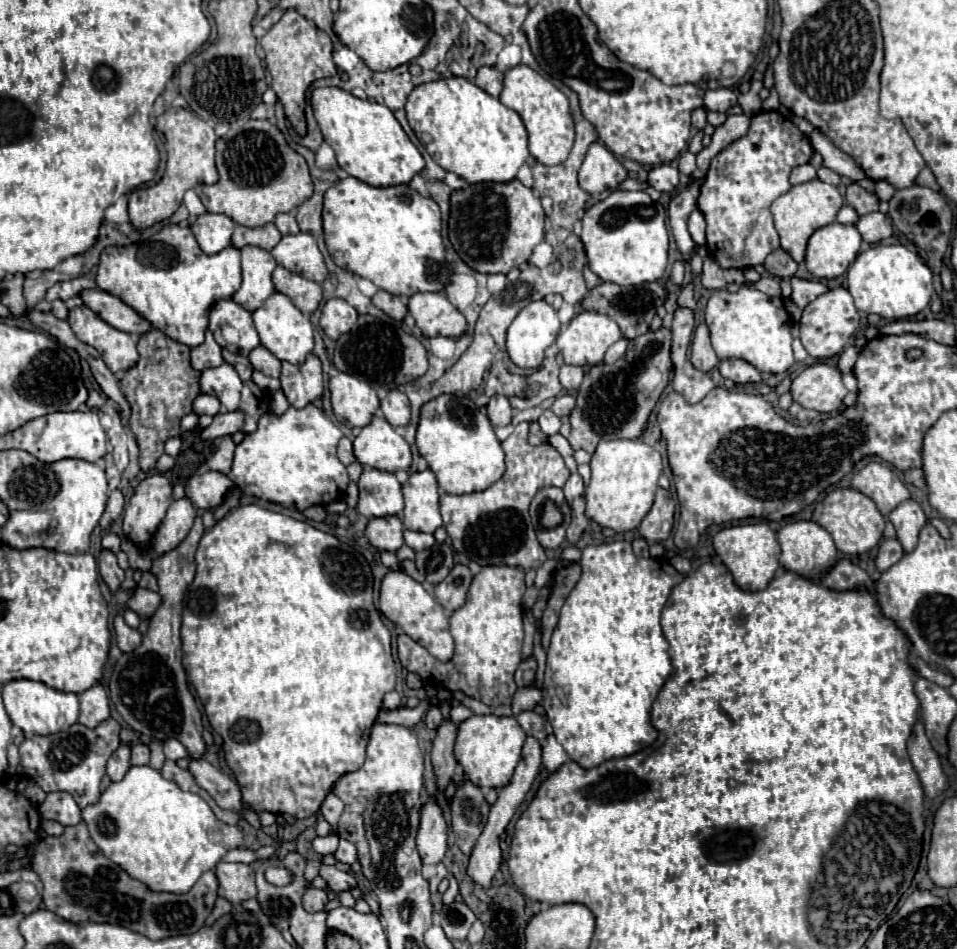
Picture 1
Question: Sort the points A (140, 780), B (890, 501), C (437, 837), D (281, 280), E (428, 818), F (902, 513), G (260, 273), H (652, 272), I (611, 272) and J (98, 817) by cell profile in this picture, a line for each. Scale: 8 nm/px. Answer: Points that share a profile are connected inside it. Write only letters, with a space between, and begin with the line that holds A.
A J
B
C E
D
F
G
H I

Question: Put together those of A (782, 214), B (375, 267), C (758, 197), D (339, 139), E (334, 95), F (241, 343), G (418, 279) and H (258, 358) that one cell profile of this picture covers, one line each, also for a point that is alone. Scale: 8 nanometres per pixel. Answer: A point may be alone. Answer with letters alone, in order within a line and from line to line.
A
B G
C
D E
F
H

